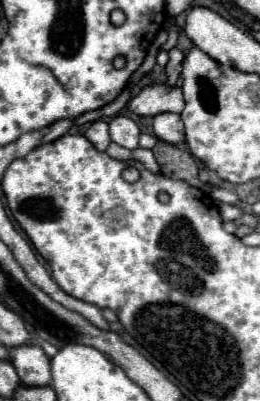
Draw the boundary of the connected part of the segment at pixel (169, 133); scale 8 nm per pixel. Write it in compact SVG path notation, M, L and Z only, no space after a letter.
M162 112L154 118L154 134L158 140L168 142L168 144L182 144L186 142L186 134L184 134L184 122L180 118L180 114L174 112Z

